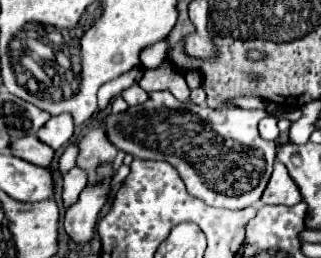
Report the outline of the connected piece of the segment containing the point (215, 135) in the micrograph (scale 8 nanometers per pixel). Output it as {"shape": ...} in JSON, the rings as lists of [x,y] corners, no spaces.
{"shape":[[[153,92],[151,98],[141,106],[131,106],[123,114],[109,114],[103,128],[109,134],[113,144],[143,160],[165,160],[173,164],[183,182],[187,184],[187,192],[195,198],[201,198],[209,206],[219,206],[227,210],[241,210],[259,202],[275,164],[275,142],[267,142],[259,136],[258,123],[267,116],[265,110],[245,108],[223,108],[223,110],[203,110],[191,102],[179,102],[171,92]]]}

